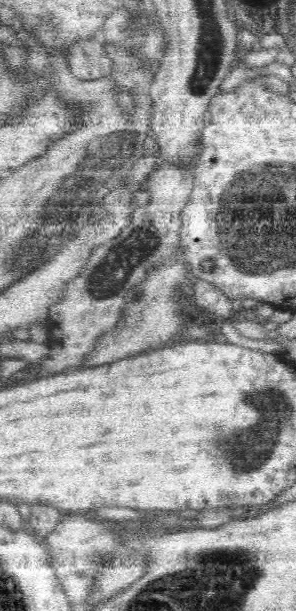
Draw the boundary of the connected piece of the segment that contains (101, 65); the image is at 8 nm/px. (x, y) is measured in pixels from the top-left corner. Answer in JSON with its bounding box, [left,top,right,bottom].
[68,40,110,80]

